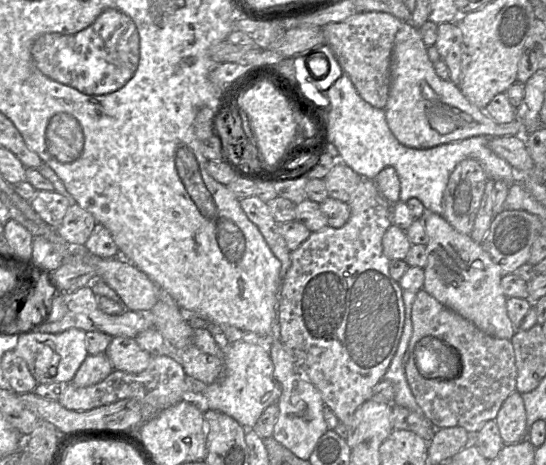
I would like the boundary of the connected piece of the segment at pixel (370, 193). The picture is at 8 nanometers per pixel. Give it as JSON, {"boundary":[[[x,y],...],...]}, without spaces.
{"boundary":[[[362,179],[347,204],[350,217],[340,228],[325,227],[290,252],[291,266],[285,274],[278,301],[280,341],[297,365],[318,389],[328,406],[348,430],[351,449],[356,429],[355,411],[370,399],[374,386],[384,377],[398,348],[405,321],[402,288],[389,272],[390,260],[383,253],[382,237],[392,225],[393,205],[379,192],[373,180]]]}

